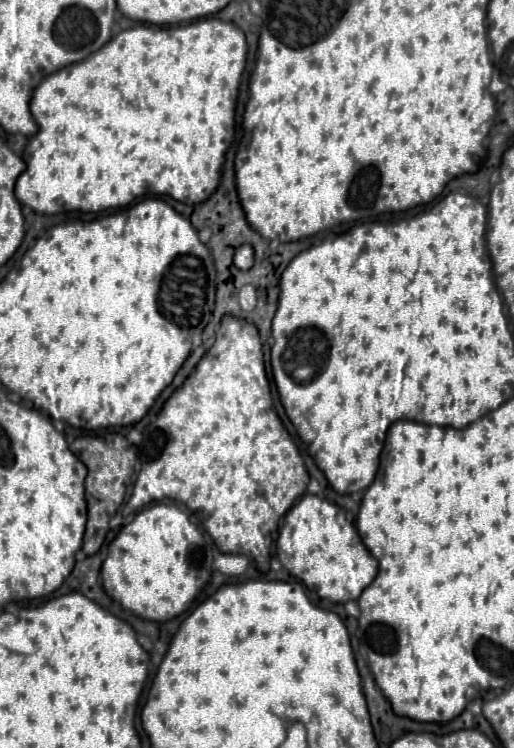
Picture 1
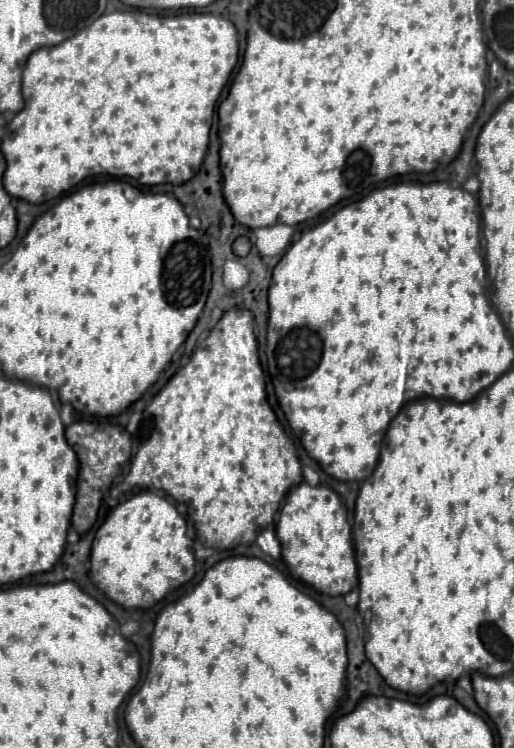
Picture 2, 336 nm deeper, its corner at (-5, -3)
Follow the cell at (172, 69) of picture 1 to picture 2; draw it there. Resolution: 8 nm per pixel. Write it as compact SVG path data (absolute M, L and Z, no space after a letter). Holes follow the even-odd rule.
M113 11L101 15L93 25L79 31L75 37L55 45L55 47L43 47L31 53L27 59L25 71L23 71L23 99L25 109L19 111L13 121L7 125L7 137L3 141L3 155L7 159L7 171L3 175L5 191L17 199L25 199L29 203L45 203L51 201L87 177L95 175L111 175L111 177L131 177L139 185L183 185L191 181L205 159L207 147L209 147L209 131L213 123L213 111L215 103L227 85L233 67L237 65L239 57L239 41L237 41L237 29L235 25L219 15L211 13L179 13L179 15L151 15L145 11Z

